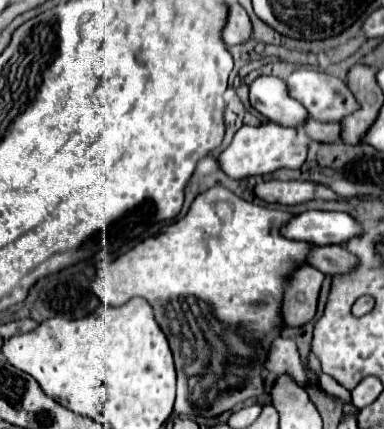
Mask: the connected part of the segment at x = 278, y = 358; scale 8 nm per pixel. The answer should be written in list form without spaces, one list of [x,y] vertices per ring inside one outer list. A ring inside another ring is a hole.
[[[276,337],[276,341],[272,341],[272,349],[268,351],[268,361],[264,361],[264,383],[272,385],[272,381],[276,381],[276,377],[280,375],[290,375],[298,385],[304,387],[310,385],[296,343],[284,337]]]

